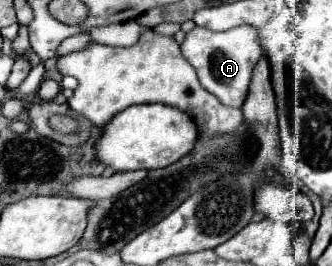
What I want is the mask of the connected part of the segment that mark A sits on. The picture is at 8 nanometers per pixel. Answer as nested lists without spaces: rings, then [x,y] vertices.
[[[241,25],[225,33],[195,27],[185,35],[185,41],[181,43],[181,51],[185,59],[195,67],[201,87],[213,93],[223,105],[229,105],[229,107],[243,105],[249,91],[251,71],[259,61],[259,57],[265,55],[265,47],[261,45],[261,41],[257,41],[255,27],[249,27],[249,25]]]

